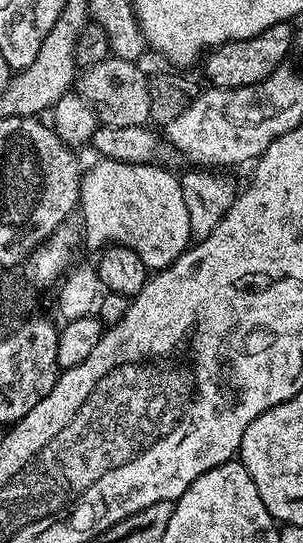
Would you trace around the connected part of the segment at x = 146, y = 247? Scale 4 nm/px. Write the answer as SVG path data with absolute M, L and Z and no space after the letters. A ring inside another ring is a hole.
M117 160L95 161L92 169L80 177L78 210L84 214L84 232L92 244L119 246L134 250L149 271L157 272L172 265L193 243L190 230L190 213L186 211L186 198L182 198L180 176L159 168L159 163L127 164Z

